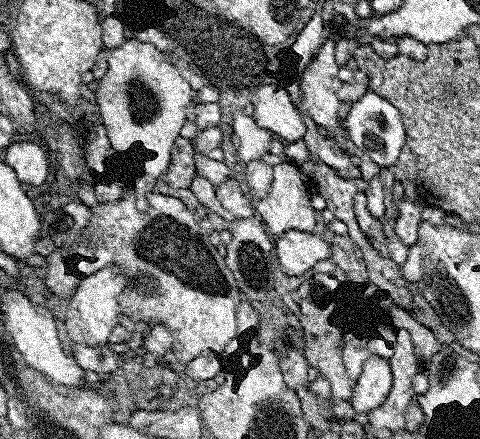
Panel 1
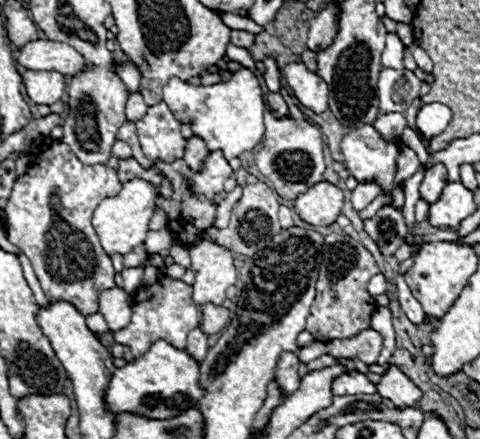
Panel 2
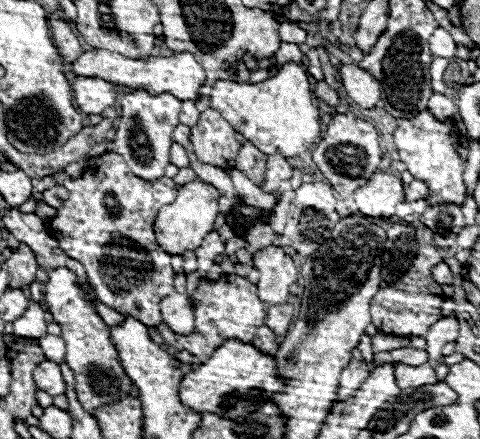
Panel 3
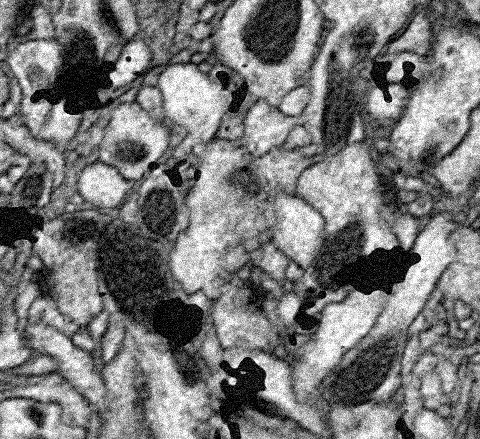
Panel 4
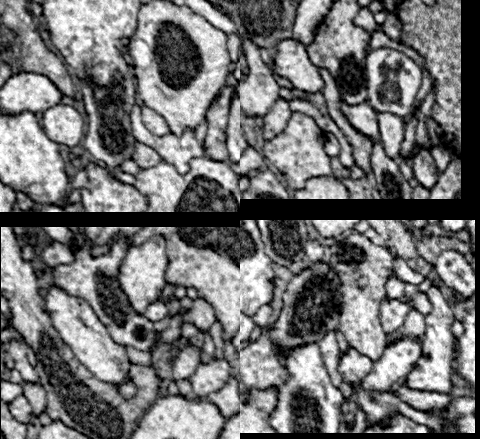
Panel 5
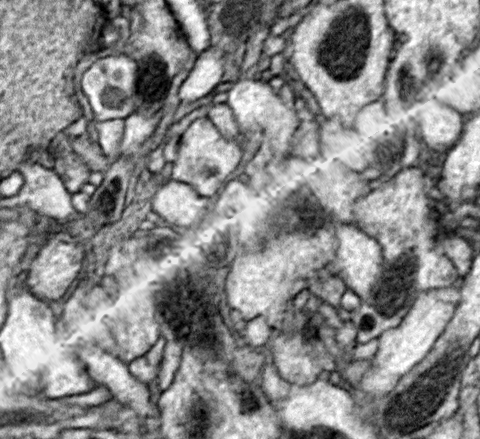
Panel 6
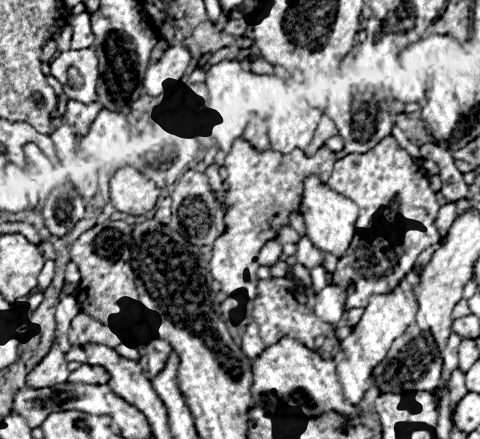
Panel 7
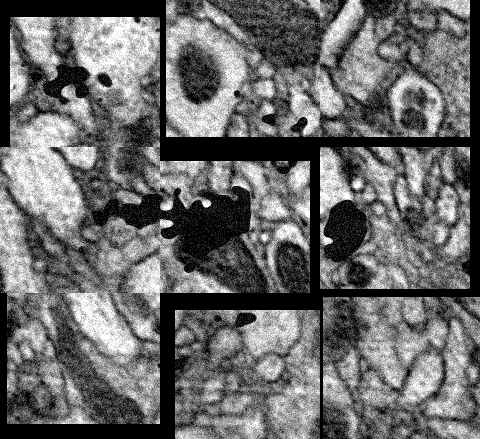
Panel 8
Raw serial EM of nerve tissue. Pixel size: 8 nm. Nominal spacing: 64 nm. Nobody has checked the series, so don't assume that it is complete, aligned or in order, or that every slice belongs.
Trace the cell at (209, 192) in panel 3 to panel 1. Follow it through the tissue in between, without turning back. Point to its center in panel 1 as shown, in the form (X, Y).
(93, 311)

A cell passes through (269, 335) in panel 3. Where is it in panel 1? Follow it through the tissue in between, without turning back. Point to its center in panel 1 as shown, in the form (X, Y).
(184, 426)

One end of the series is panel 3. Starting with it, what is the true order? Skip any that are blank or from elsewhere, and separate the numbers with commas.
3, 2, 7, 4, 6, 5, 8, 1

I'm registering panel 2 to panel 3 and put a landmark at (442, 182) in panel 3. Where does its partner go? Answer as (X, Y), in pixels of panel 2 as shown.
(387, 193)

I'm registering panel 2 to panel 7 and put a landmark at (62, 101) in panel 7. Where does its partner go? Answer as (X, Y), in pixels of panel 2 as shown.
(408, 119)

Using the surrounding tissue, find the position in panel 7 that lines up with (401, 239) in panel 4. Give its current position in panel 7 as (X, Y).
(437, 225)

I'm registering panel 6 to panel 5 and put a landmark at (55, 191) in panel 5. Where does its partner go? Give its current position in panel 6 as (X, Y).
(451, 197)

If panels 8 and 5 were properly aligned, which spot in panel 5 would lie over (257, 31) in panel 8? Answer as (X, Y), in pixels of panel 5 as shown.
(234, 17)

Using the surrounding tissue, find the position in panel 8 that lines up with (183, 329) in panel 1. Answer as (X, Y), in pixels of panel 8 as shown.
(246, 331)

